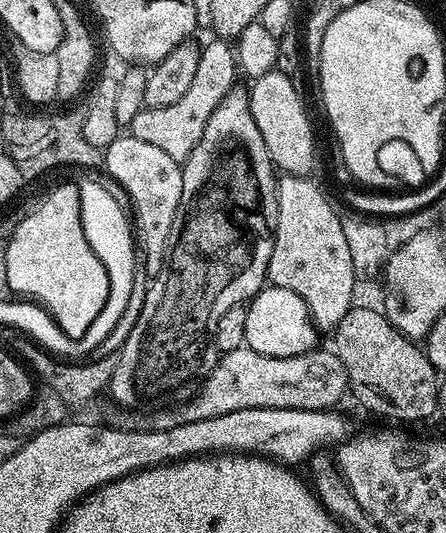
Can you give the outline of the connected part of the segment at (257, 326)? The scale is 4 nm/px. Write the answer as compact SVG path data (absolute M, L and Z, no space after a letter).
M265 286L257 296L248 301L246 314L246 334L244 343L258 354L274 358L290 358L306 354L317 347L318 329L312 320L306 302L294 290L282 290Z

